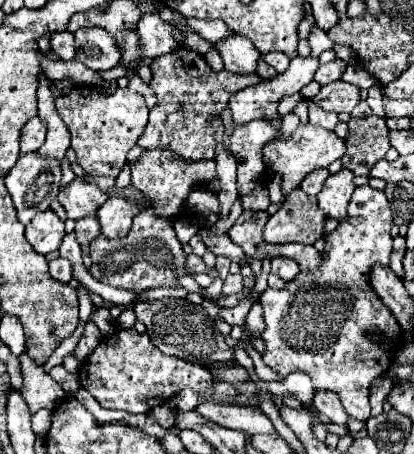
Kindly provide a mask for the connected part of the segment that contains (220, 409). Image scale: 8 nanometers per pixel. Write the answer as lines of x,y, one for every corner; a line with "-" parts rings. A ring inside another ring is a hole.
202,402
196,406
196,412
224,428
238,430
242,434
272,434
274,424
270,418
258,410
248,406
226,406
226,404
214,404
214,402

